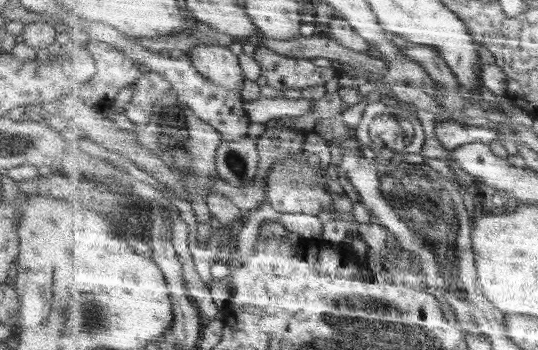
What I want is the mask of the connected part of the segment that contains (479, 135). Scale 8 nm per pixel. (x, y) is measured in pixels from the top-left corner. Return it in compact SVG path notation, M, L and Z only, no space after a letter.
M456 120L435 125L435 130L437 130L436 133L441 144L449 150L475 142L485 142L491 145L494 141L500 140L498 139L498 132L492 128L472 126L472 124L464 124Z

